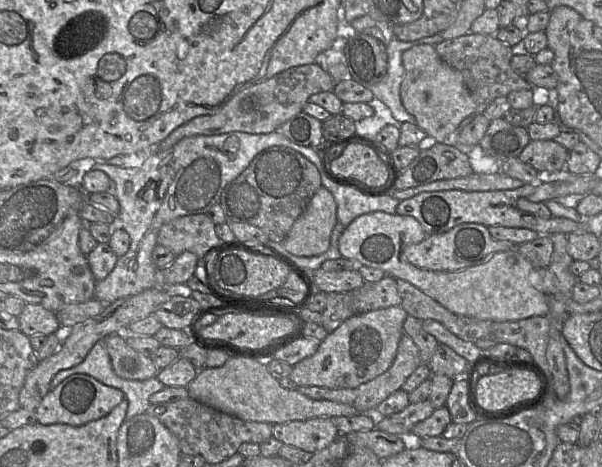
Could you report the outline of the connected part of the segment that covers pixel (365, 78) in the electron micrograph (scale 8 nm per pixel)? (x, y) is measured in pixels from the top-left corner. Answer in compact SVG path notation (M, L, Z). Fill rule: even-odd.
M365 33L349 39L344 54L351 79L368 88L379 83L388 70L387 45Z

